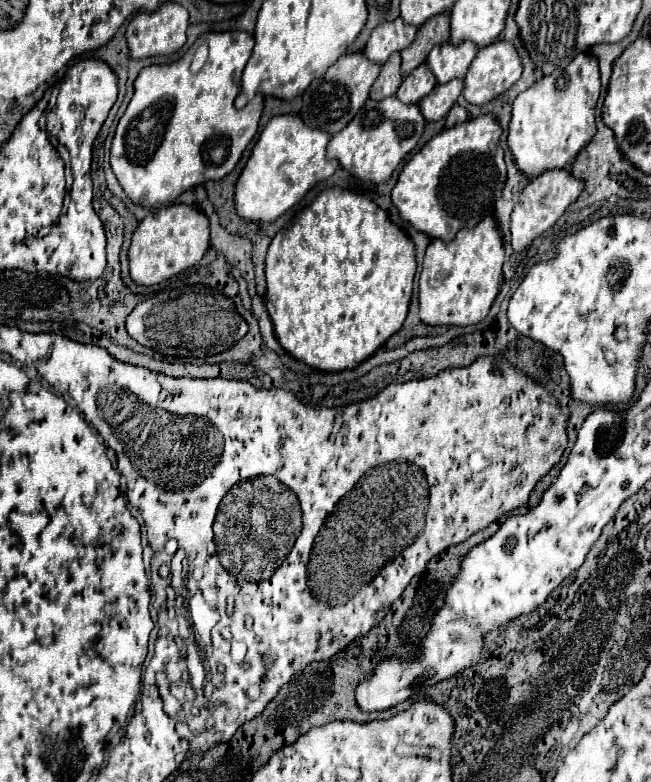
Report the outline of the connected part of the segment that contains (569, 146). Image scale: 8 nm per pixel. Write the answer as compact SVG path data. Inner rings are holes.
M578 54L566 68L554 70L514 100L508 146L520 172L532 180L546 170L566 168L596 134L596 104L600 98L598 60Z

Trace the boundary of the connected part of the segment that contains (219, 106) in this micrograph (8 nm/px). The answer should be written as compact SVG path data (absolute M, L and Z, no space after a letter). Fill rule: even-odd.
M230 30L230 32L212 32L212 34L204 34L198 38L198 42L174 64L162 64L162 66L148 66L144 70L140 70L136 82L134 82L134 96L124 112L124 116L120 118L118 122L118 128L116 128L116 134L114 134L114 140L112 140L112 150L110 150L110 166L112 166L112 172L116 176L116 180L120 182L122 190L126 192L126 196L134 202L134 204L140 204L140 206L156 206L156 204L172 204L182 192L194 188L194 186L200 186L208 180L220 180L224 178L226 174L230 174L234 170L234 166L238 164L244 148L252 142L254 134L258 132L258 122L260 122L260 114L262 114L262 96L256 96L252 98L244 108L236 108L234 106L234 100L240 92L240 78L242 78L242 70L252 54L252 46L254 46L254 38L248 34L248 32L240 32L240 30ZM206 42L210 46L210 54L208 54L208 60L206 64L198 70L198 72L192 72L190 70L190 64L192 64L192 58L194 58L194 52L196 48Z

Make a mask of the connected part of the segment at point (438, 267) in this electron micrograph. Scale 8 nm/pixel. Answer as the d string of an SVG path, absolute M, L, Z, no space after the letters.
M492 216L478 222L474 228L460 230L452 242L432 240L426 256L424 266L420 272L420 320L430 326L470 326L486 318L494 298L500 292L502 284L502 264L504 264L504 242L496 220Z

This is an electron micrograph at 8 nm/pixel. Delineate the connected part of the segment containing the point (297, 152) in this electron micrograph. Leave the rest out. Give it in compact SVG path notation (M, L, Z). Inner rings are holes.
M274 116L262 130L256 146L252 148L252 156L236 182L236 212L246 222L274 222L280 218L286 210L300 202L314 184L336 172L338 162L326 160L328 140L328 134L322 130L312 130L302 122L300 116Z

